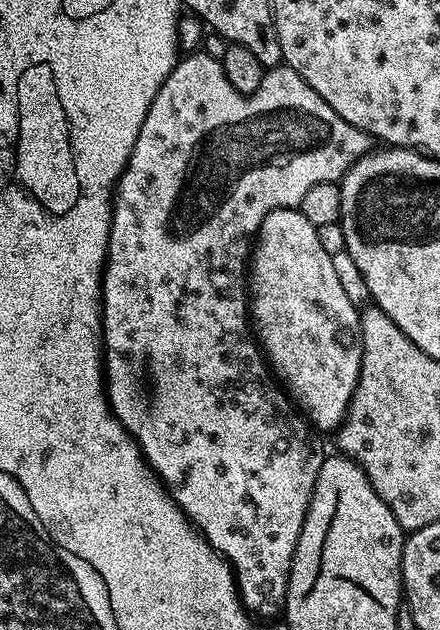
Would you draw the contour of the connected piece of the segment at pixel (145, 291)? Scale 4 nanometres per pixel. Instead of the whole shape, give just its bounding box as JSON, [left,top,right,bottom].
[103,52,371,608]

